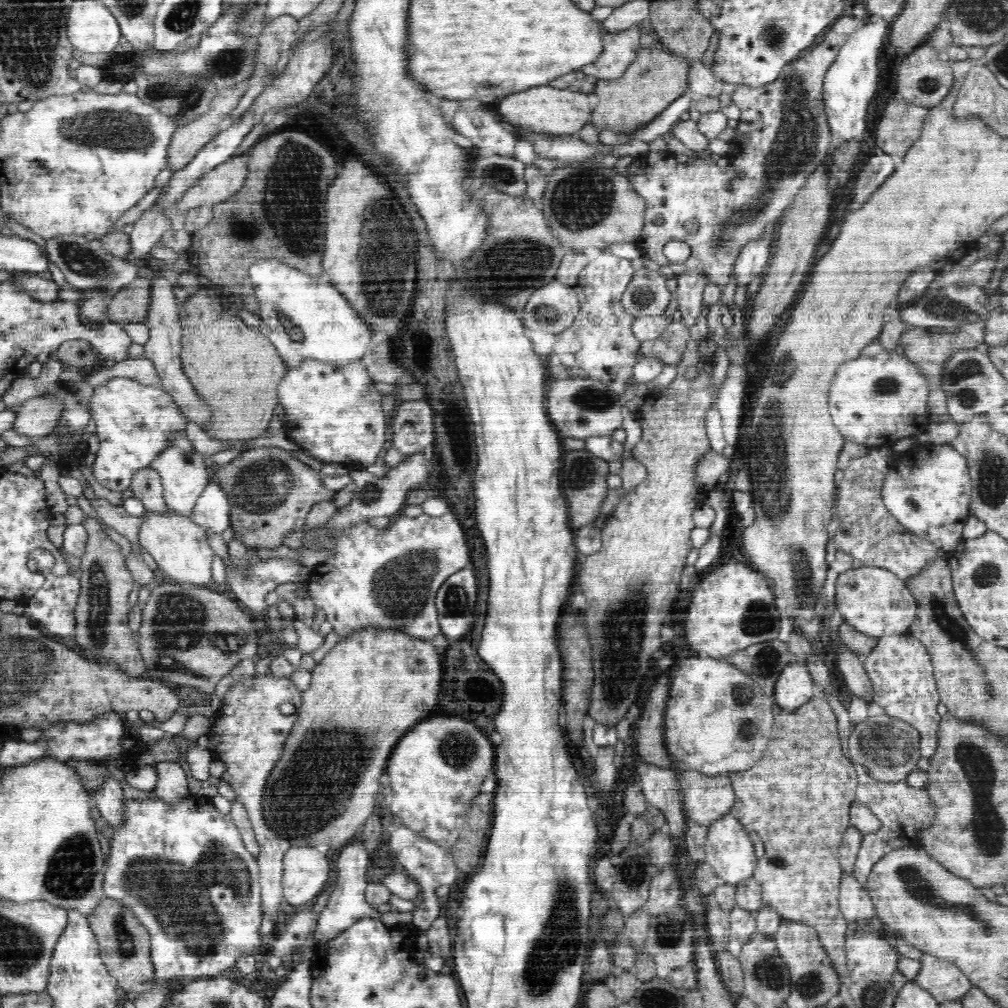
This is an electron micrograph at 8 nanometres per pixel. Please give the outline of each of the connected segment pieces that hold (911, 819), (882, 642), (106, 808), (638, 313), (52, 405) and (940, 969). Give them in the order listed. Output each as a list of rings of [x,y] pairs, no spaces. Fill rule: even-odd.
[[[860,765],[856,766],[855,772],[858,780],[855,792],[856,801],[862,802],[867,808],[870,808],[870,811],[882,822],[878,832],[863,835],[853,868],[852,875],[857,882],[866,886],[874,864],[882,856],[899,848],[921,847],[918,841],[920,834],[936,820],[936,802],[932,801],[932,797],[928,796],[924,788],[912,788],[905,781],[892,784],[880,783],[873,780]]]
[[[908,632],[882,636],[864,658],[864,667],[872,683],[873,700],[884,708],[888,716],[911,724],[920,734],[920,755],[932,757],[939,747],[937,732],[941,716],[936,706],[941,700],[926,646]]]
[[[113,777],[104,780],[104,784],[92,795],[94,807],[98,808],[100,814],[111,826],[121,825],[126,812],[125,797],[122,786]]]
[[[646,268],[632,276],[621,299],[628,314],[635,318],[663,315],[672,300],[672,292],[666,287],[664,276]]]
[[[32,398],[18,408],[12,429],[16,434],[23,434],[30,440],[38,440],[55,430],[63,412],[64,402],[56,398]]]
[[[923,953],[921,967],[913,982],[927,990],[940,1003],[962,998],[973,984],[955,965],[937,956]]]

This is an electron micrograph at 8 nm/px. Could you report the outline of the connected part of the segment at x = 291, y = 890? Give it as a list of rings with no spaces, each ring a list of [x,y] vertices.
[[[291,846],[284,855],[283,900],[292,906],[315,902],[330,879],[326,856],[316,848]]]

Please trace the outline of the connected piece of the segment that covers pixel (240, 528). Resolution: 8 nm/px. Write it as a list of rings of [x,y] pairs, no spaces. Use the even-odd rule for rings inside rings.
[[[258,447],[240,453],[226,464],[213,463],[210,479],[216,480],[227,496],[231,508],[231,528],[234,540],[241,542],[248,549],[278,548],[284,544],[284,538],[292,532],[302,531],[306,515],[314,504],[323,500],[334,500],[336,492],[323,485],[323,475],[312,470],[310,465],[290,455],[289,450],[278,447]]]

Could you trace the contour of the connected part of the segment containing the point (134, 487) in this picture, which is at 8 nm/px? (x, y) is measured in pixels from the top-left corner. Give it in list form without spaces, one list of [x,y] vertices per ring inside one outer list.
[[[141,468],[132,477],[130,486],[131,496],[143,502],[146,511],[167,513],[170,511],[165,503],[163,484],[160,475],[153,468]]]

